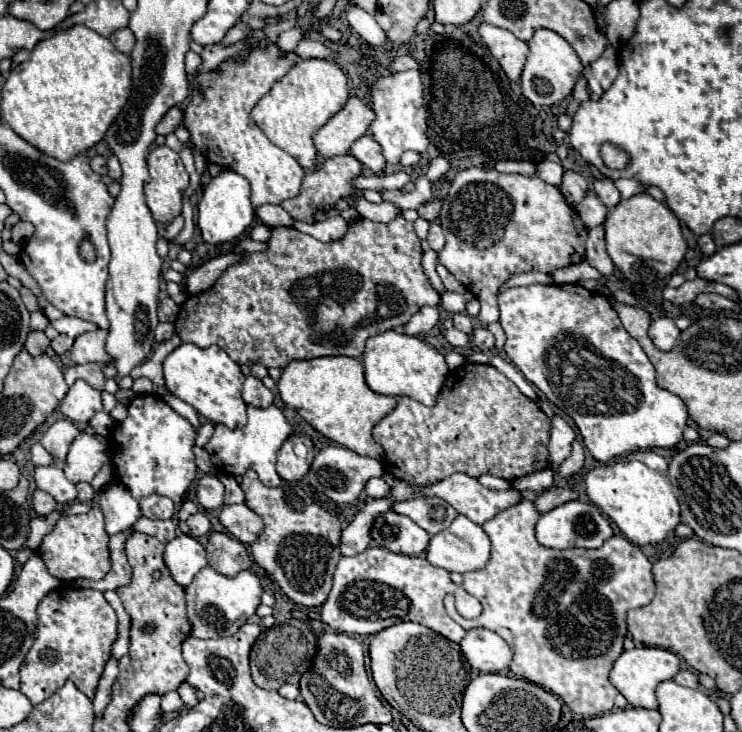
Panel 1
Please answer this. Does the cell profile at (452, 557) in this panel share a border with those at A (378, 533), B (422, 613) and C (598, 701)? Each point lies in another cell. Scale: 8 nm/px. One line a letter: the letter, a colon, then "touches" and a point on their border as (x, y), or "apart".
A: touches (428, 545)
B: touches (435, 565)
C: touches (490, 551)

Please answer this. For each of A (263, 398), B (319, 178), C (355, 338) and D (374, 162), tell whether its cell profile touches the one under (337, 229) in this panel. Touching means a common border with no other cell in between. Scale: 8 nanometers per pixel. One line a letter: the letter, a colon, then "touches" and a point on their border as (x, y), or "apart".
A: apart
B: touches (303, 221)
C: touches (319, 239)
D: apart

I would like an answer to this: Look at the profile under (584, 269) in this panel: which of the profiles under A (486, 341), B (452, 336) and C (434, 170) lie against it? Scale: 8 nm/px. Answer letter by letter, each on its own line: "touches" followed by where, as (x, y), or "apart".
A: apart
B: apart
C: apart

